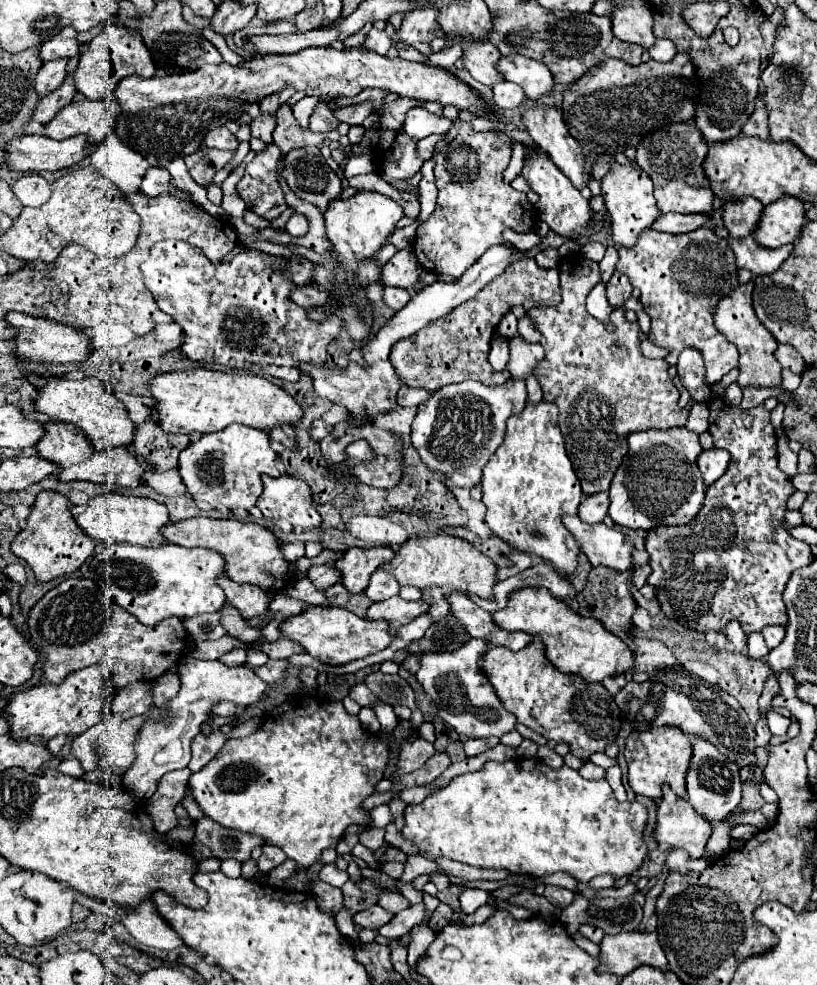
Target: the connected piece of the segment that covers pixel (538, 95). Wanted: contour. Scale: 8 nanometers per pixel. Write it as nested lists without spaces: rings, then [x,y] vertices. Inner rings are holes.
[[[519,54],[501,56],[497,62],[497,70],[505,80],[521,86],[527,98],[535,102],[541,102],[543,94],[547,94],[555,86],[549,68],[545,68],[537,60],[531,60]]]

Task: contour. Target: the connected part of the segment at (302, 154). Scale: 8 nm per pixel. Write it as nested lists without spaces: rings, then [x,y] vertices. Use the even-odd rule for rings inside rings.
[[[317,146],[289,150],[289,154],[283,156],[285,168],[281,176],[299,198],[325,210],[341,192],[341,180],[329,166],[323,166],[319,158]]]

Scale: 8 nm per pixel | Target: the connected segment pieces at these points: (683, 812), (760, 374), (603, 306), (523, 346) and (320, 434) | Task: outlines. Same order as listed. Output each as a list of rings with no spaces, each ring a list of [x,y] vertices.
[[[663,786],[655,828],[655,840],[661,846],[685,848],[691,858],[701,858],[711,832],[711,824],[701,818],[685,798],[679,798],[669,786]]]
[[[753,282],[741,284],[739,288],[731,290],[729,296],[721,298],[721,302],[713,310],[713,318],[717,324],[717,330],[737,346],[741,358],[739,358],[739,386],[779,386],[781,384],[781,364],[773,356],[777,348],[777,340],[761,326],[759,318],[755,316],[755,310],[751,306],[751,292],[753,292]]]
[[[599,282],[589,293],[586,299],[587,311],[596,319],[603,322],[608,332],[612,332],[614,327],[610,325],[610,313],[614,310],[605,295],[606,284]]]
[[[521,334],[511,336],[511,340],[505,336],[505,340],[509,342],[507,370],[511,372],[513,378],[521,378],[523,380],[543,360],[543,346],[527,342]]]
[[[315,420],[315,422],[311,424],[311,428],[309,428],[311,438],[315,438],[315,440],[323,440],[325,436],[329,436],[329,432],[331,432],[331,430],[333,430],[333,426],[325,424],[323,420]]]

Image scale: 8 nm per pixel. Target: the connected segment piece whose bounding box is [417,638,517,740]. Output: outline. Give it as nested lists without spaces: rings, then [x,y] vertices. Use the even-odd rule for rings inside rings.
[[[469,640],[457,652],[443,652],[443,654],[421,654],[421,668],[417,670],[417,680],[423,686],[425,694],[437,708],[437,716],[447,722],[461,740],[469,738],[489,738],[511,732],[517,724],[517,718],[507,712],[497,698],[493,686],[485,678],[481,668],[483,652],[487,644],[483,640]]]

